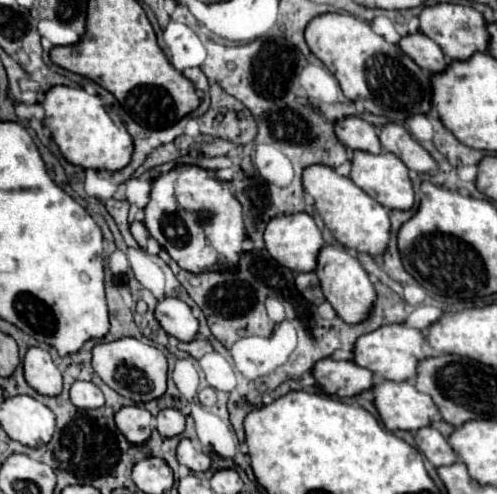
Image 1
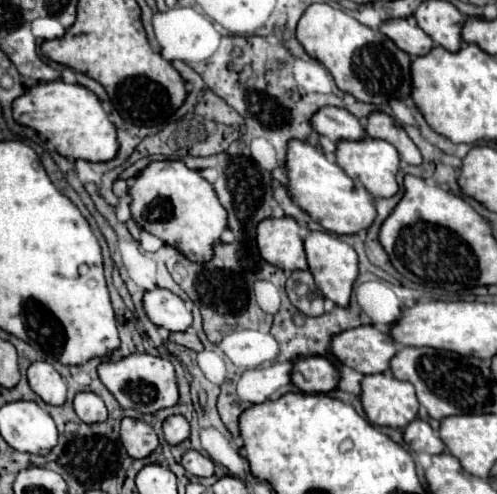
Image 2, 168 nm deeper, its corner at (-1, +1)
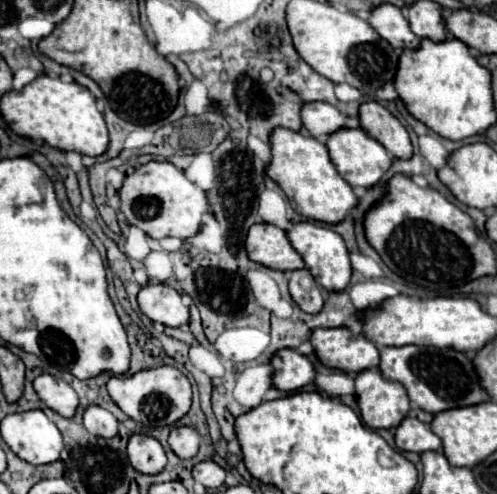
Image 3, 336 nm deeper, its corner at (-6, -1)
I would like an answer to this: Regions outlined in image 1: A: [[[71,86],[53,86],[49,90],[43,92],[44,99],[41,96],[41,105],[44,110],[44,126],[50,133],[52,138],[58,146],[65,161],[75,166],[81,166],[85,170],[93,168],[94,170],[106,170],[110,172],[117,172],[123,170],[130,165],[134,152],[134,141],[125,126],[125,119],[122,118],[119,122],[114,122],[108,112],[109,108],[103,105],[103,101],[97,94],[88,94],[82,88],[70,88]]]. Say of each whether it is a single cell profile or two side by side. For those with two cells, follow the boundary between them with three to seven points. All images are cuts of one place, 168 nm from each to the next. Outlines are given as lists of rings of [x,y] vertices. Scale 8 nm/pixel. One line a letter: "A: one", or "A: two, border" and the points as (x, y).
A: one

